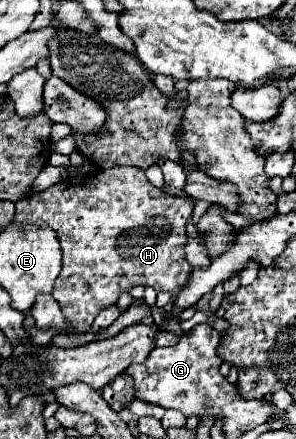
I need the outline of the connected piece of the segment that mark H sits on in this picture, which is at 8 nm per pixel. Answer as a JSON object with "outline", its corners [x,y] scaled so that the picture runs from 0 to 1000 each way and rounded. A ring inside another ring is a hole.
{"outline":[[[378,378],[331,387],[297,415],[216,410],[169,424],[149,437],[108,437],[95,451],[54,460],[54,506],[88,510],[162,510],[209,556],[216,601],[203,633],[189,638],[176,674],[209,697],[216,720],[243,733],[257,756],[297,756],[318,724],[358,702],[399,688],[412,665],[439,665],[453,651],[514,651],[527,665],[601,670],[642,638],[649,606],[622,588],[628,506],[649,487],[655,465],[608,446],[561,446],[520,428],[486,387],[459,378]]]}

